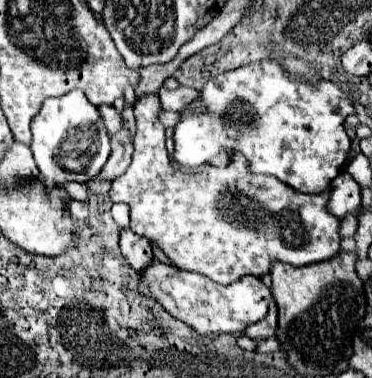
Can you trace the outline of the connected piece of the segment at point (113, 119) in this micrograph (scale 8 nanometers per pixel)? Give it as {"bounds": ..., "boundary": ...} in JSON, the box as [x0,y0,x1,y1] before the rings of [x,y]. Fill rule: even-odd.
{"bounds":[99,106,121,136],"boundary":[[[99,106],[99,114],[101,114],[101,120],[105,122],[105,128],[107,128],[109,136],[113,136],[121,130],[121,118],[115,112],[113,106]]]}

